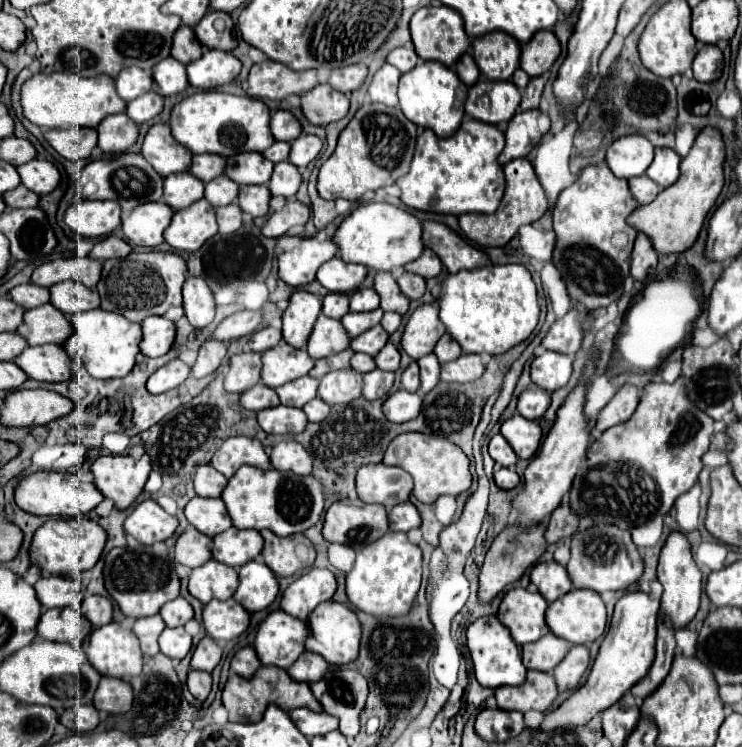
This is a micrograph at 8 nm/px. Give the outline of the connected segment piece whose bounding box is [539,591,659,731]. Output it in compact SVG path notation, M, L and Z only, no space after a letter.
M643 591L625 593L615 605L609 631L599 647L599 653L595 657L587 681L583 683L583 687L575 689L557 709L545 715L543 723L539 725L539 731L553 731L563 725L585 725L597 713L619 701L619 697L627 693L637 681L641 681L641 677L645 677L655 659L657 613L659 613L659 601L651 599L647 593Z

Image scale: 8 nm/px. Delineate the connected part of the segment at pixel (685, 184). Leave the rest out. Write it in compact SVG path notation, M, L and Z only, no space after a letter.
M705 127L697 135L691 151L681 159L681 177L677 179L677 183L663 189L655 201L637 207L629 215L629 223L637 231L645 233L659 253L681 253L689 249L695 243L709 209L715 205L721 193L725 181L723 163L725 163L723 135L715 127Z

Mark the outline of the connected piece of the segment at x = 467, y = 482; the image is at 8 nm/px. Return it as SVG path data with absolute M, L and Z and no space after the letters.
M403 433L397 435L383 457L385 465L395 465L411 473L415 487L413 495L421 503L435 503L441 495L461 495L471 487L471 471L469 471L469 457L451 441L437 437L437 435L421 435L421 433Z

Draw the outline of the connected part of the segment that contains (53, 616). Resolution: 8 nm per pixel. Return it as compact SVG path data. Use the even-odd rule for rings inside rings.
M73 607L47 609L39 619L37 635L47 641L79 645L85 639L85 617Z

